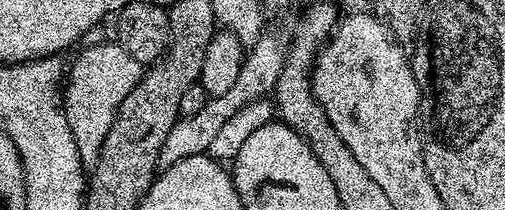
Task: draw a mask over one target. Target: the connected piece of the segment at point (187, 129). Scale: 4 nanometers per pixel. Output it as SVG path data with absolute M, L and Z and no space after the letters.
M263 33L256 44L248 47L242 60L242 70L236 77L235 84L226 93L210 97L203 104L203 108L193 110L189 112L189 115L186 113L184 116L178 117L171 132L167 132L167 140L159 152L158 167L174 166L187 156L208 152L211 148L211 140L215 140L215 136L219 136L223 124L227 124L227 120L231 116L235 116L235 112L239 112L239 108L243 108L243 104L251 104L255 100L272 95L277 89L277 81L285 67L286 53L287 38L285 42L285 38L281 34Z

